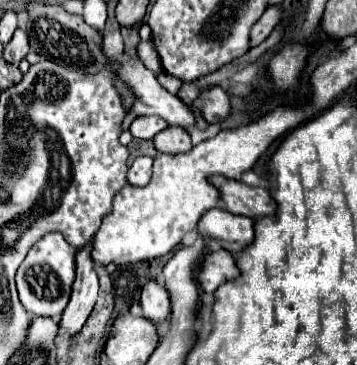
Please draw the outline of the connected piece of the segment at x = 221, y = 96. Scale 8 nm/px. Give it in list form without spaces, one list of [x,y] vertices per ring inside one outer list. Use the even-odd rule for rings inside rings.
[[[213,85],[211,89],[205,89],[199,97],[203,101],[201,113],[207,123],[219,123],[221,119],[225,119],[229,115],[229,111],[231,111],[229,97],[221,87]]]

